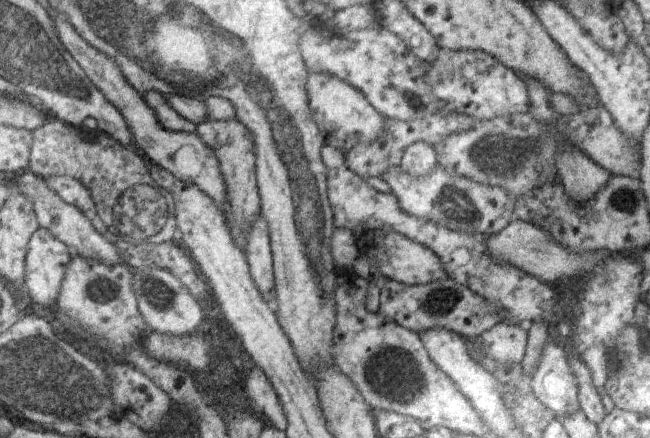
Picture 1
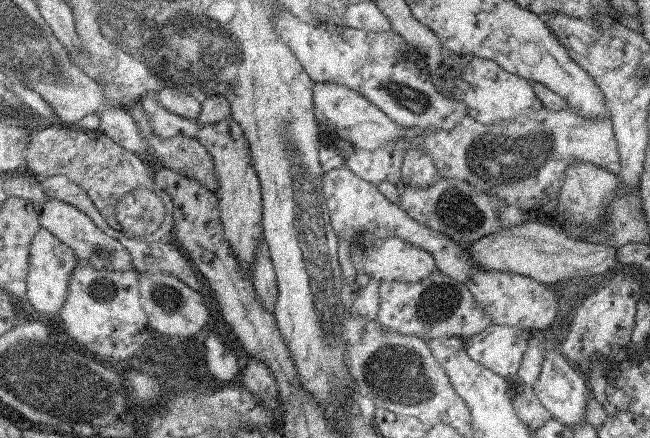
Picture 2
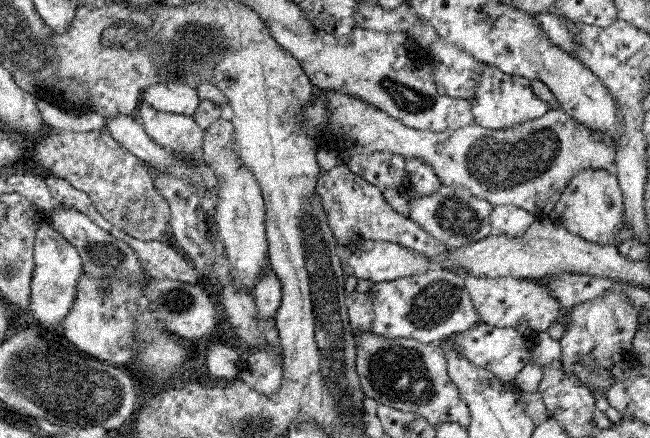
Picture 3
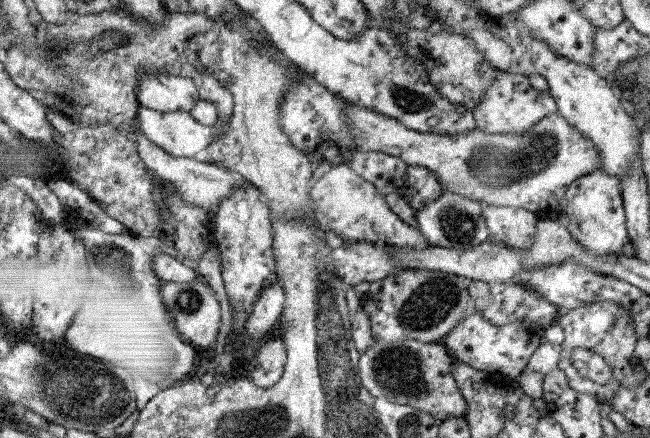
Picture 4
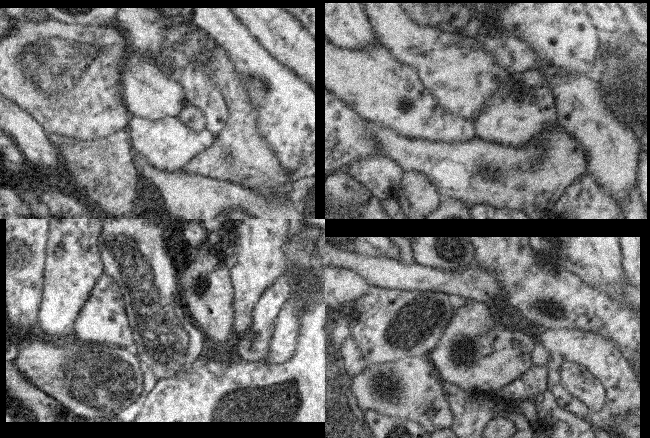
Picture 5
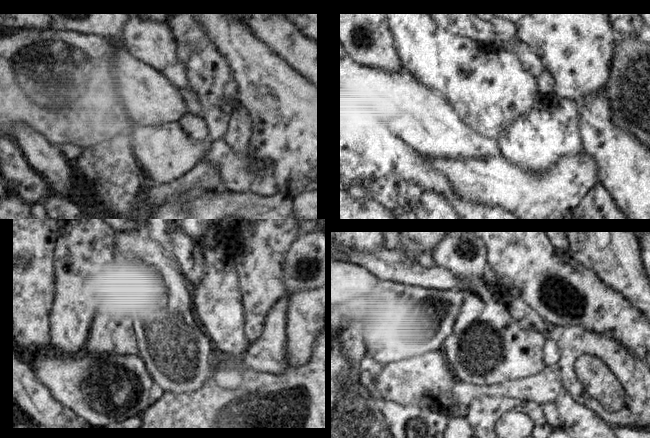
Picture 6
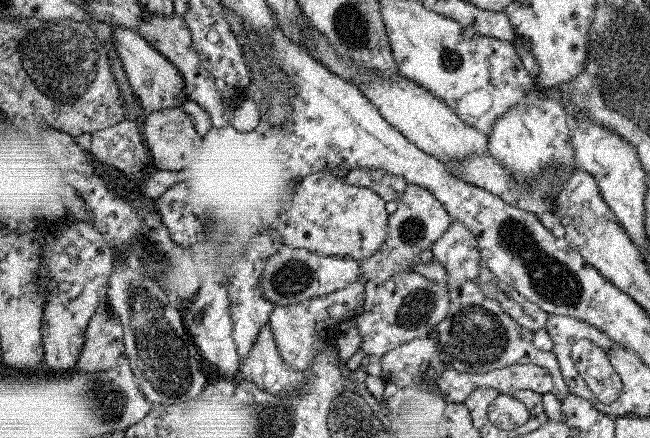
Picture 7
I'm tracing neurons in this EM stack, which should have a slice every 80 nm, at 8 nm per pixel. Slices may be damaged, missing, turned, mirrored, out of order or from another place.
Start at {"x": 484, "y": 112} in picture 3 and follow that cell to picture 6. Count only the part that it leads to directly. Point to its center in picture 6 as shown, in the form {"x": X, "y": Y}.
{"x": 549, "y": 130}

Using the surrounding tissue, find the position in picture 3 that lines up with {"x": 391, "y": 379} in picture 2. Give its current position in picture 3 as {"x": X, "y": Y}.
{"x": 391, "y": 379}

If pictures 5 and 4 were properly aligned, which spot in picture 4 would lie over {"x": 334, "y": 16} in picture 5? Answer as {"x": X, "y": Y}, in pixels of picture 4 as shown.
{"x": 338, "y": 13}

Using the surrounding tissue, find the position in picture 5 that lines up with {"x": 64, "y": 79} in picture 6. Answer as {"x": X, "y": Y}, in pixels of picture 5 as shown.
{"x": 62, "y": 73}

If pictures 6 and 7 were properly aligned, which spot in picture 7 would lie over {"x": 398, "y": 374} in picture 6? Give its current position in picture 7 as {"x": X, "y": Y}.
{"x": 392, "y": 362}

